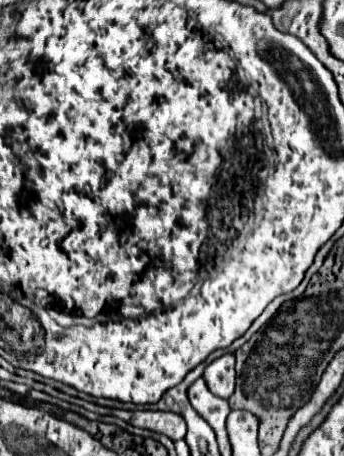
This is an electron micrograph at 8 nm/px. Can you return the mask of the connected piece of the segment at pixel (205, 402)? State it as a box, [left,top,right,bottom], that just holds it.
[187,378,229,420]

